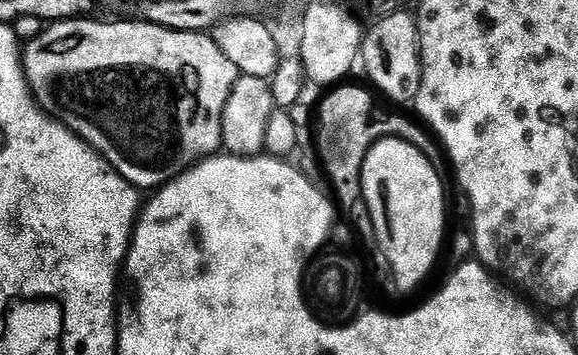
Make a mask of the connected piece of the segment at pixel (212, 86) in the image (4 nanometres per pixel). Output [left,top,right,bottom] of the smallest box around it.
[21,17,240,189]

